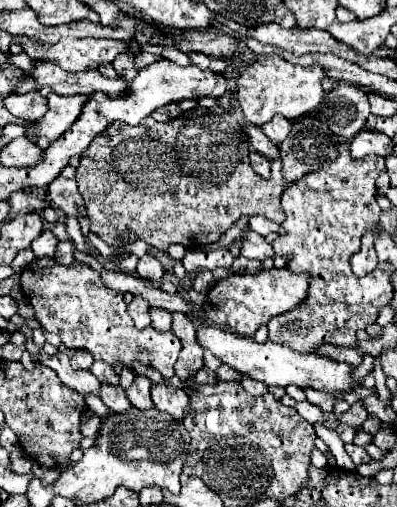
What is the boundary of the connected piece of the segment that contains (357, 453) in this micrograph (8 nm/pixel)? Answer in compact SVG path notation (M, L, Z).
M348 443L348 445L346 445L346 451L348 451L348 455L352 457L354 465L360 465L360 463L366 463L366 461L370 461L370 455L366 453L366 449L364 449L364 447L356 447L356 445Z

